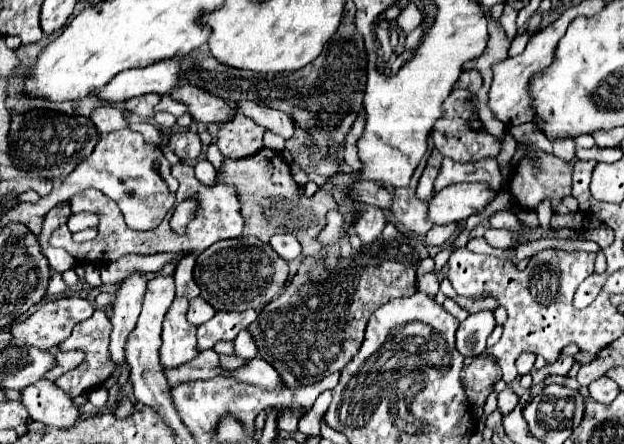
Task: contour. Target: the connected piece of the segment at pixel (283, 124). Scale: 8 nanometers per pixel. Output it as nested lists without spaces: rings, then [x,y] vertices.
[[[244,101],[244,103],[236,103],[234,113],[242,113],[250,119],[254,119],[254,123],[266,127],[268,131],[274,131],[278,135],[282,135],[284,139],[290,139],[294,133],[294,123],[288,115],[284,115],[282,111],[252,103],[252,101]]]

